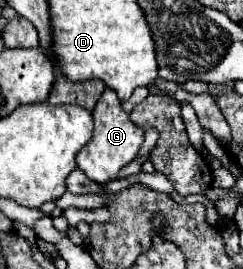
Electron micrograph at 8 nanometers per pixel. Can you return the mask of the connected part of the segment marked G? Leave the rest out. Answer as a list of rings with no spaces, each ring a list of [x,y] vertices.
[[[106,88],[104,94],[100,96],[100,102],[96,104],[92,116],[94,116],[94,136],[80,150],[80,154],[76,156],[76,162],[78,162],[78,168],[90,180],[94,180],[98,184],[106,184],[110,180],[116,180],[118,172],[138,156],[138,150],[144,142],[144,130],[138,128],[130,120],[130,116],[122,110],[122,104],[120,104],[116,92],[110,88]]]

